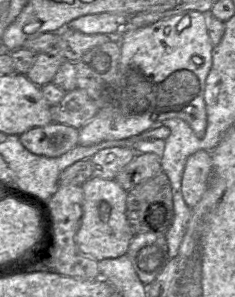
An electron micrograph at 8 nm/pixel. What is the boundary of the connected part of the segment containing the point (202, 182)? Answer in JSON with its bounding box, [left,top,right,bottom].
[182,150,212,208]

